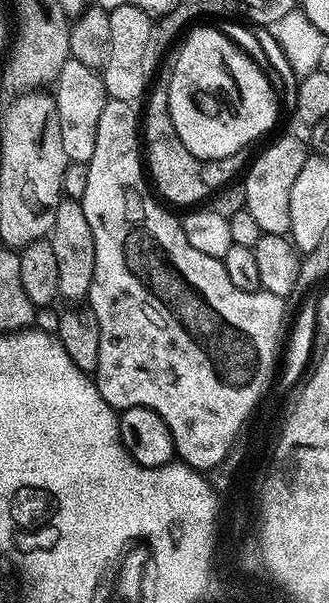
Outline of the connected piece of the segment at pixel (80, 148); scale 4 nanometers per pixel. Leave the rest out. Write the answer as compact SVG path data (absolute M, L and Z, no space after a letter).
M69 56L56 76L54 88L58 128L62 132L62 152L66 152L69 162L86 164L94 156L98 120L102 116L102 108L109 99L104 79L97 71L86 68L86 64L78 64L78 60Z

